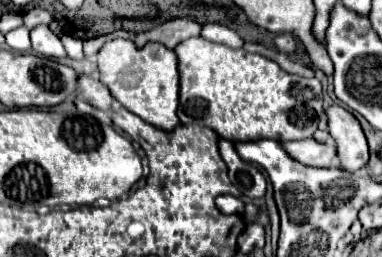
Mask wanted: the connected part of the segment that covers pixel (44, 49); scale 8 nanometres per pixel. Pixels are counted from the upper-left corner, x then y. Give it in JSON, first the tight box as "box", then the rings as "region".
{"box":[30,25,66,61],"region":[[[38,25],[36,29],[32,29],[30,39],[32,39],[32,51],[34,53],[40,53],[40,55],[56,59],[56,61],[66,57],[66,49],[64,49],[62,41],[46,25]]]}

